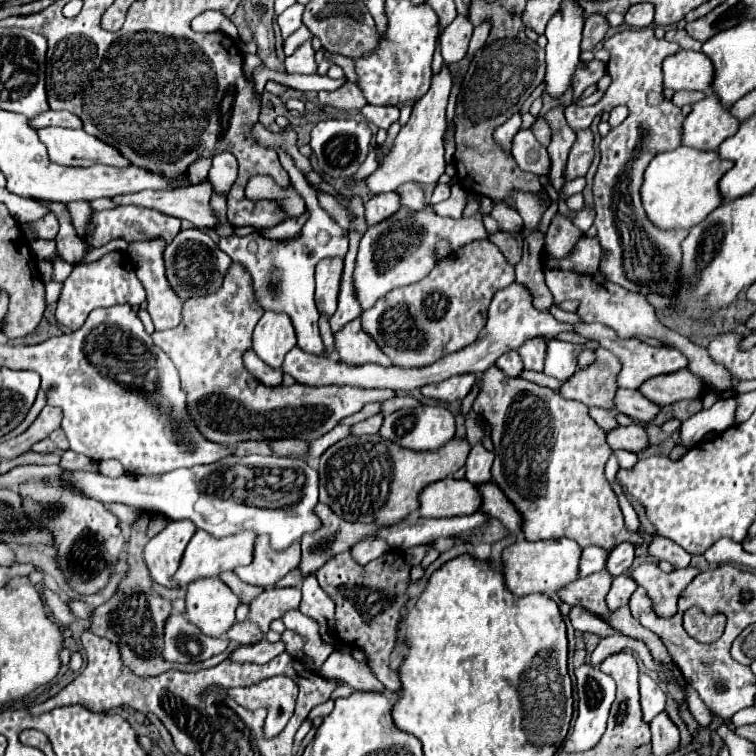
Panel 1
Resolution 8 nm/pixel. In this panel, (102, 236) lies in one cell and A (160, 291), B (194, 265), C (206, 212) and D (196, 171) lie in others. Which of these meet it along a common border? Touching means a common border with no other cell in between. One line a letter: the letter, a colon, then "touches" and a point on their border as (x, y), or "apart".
A: touches (148, 240)
B: touches (173, 238)
C: touches (151, 208)
D: apart

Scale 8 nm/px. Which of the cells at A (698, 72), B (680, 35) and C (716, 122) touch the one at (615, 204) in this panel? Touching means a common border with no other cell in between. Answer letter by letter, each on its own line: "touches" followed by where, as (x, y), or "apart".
A: touches (661, 66)
B: touches (673, 42)
C: touches (682, 130)

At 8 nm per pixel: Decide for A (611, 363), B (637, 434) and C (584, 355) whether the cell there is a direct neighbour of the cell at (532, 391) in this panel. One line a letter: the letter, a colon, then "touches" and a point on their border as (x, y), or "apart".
A: touches (572, 399)
B: touches (608, 443)
C: apart

